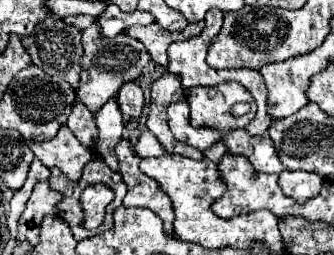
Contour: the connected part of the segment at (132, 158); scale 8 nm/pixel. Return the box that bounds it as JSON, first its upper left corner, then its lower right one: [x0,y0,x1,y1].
[115,140,173,234]

